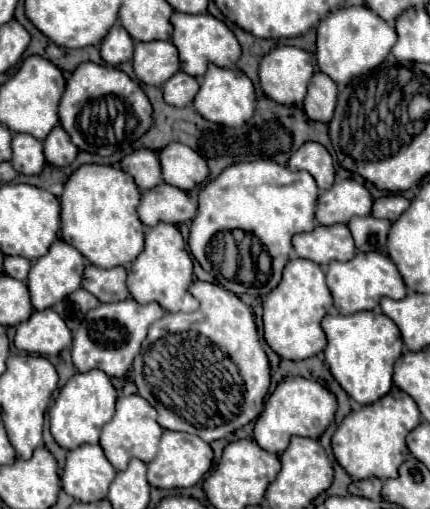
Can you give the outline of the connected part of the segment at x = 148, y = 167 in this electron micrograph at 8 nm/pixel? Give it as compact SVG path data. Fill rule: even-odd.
M148 148L134 150L132 154L124 156L120 162L122 170L128 172L140 190L150 190L162 182L162 172L158 164L158 154Z

